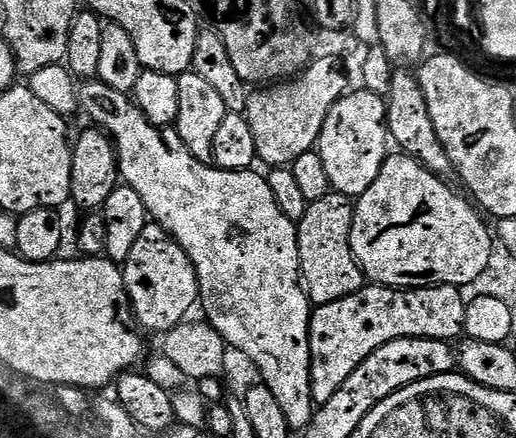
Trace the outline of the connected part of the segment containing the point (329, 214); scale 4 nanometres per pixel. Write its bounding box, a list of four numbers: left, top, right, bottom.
[296,192,366,307]

